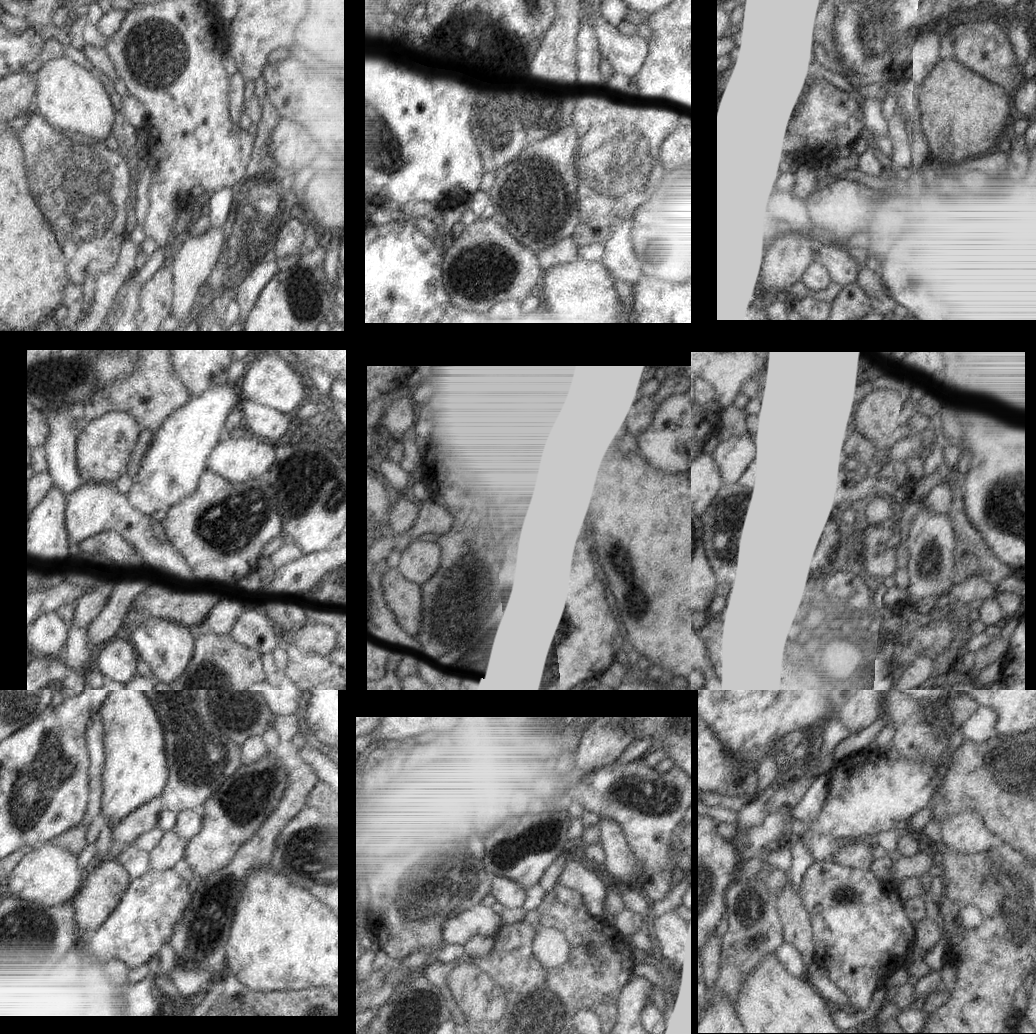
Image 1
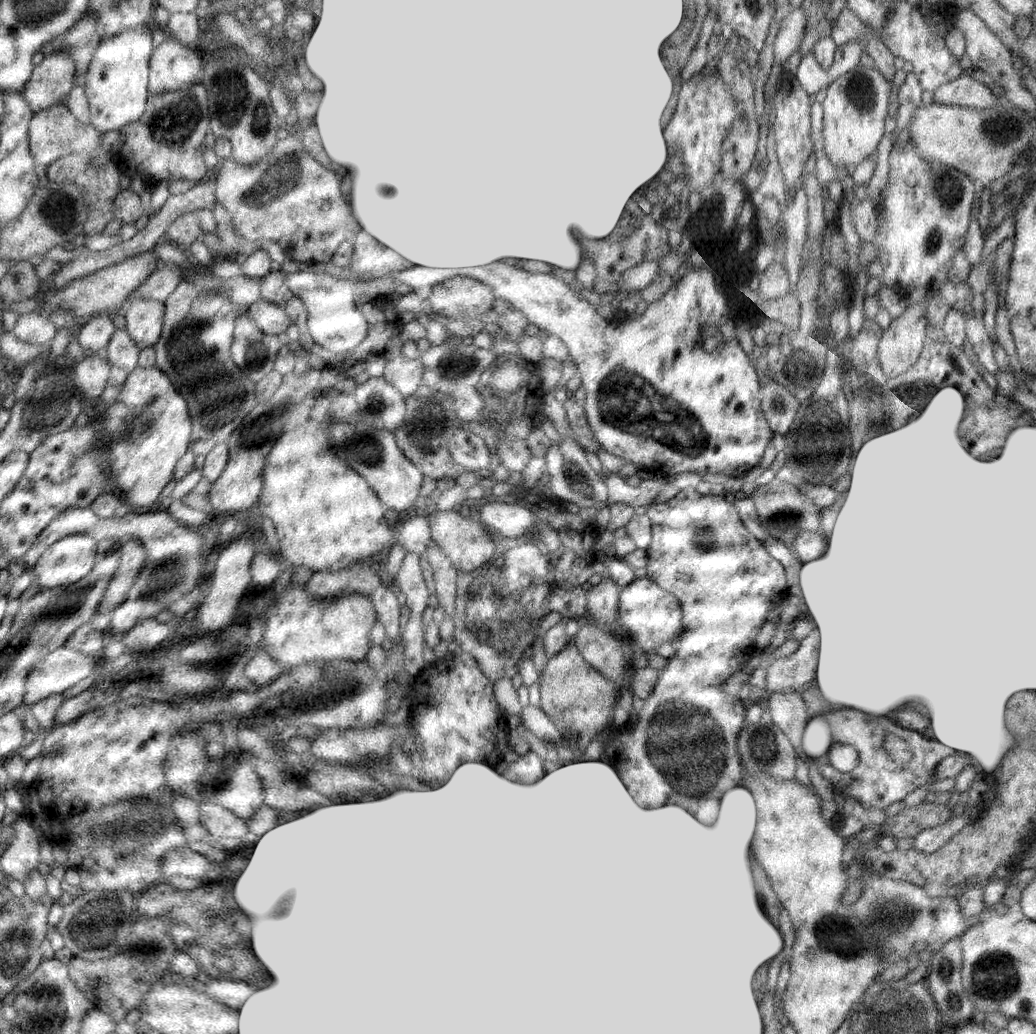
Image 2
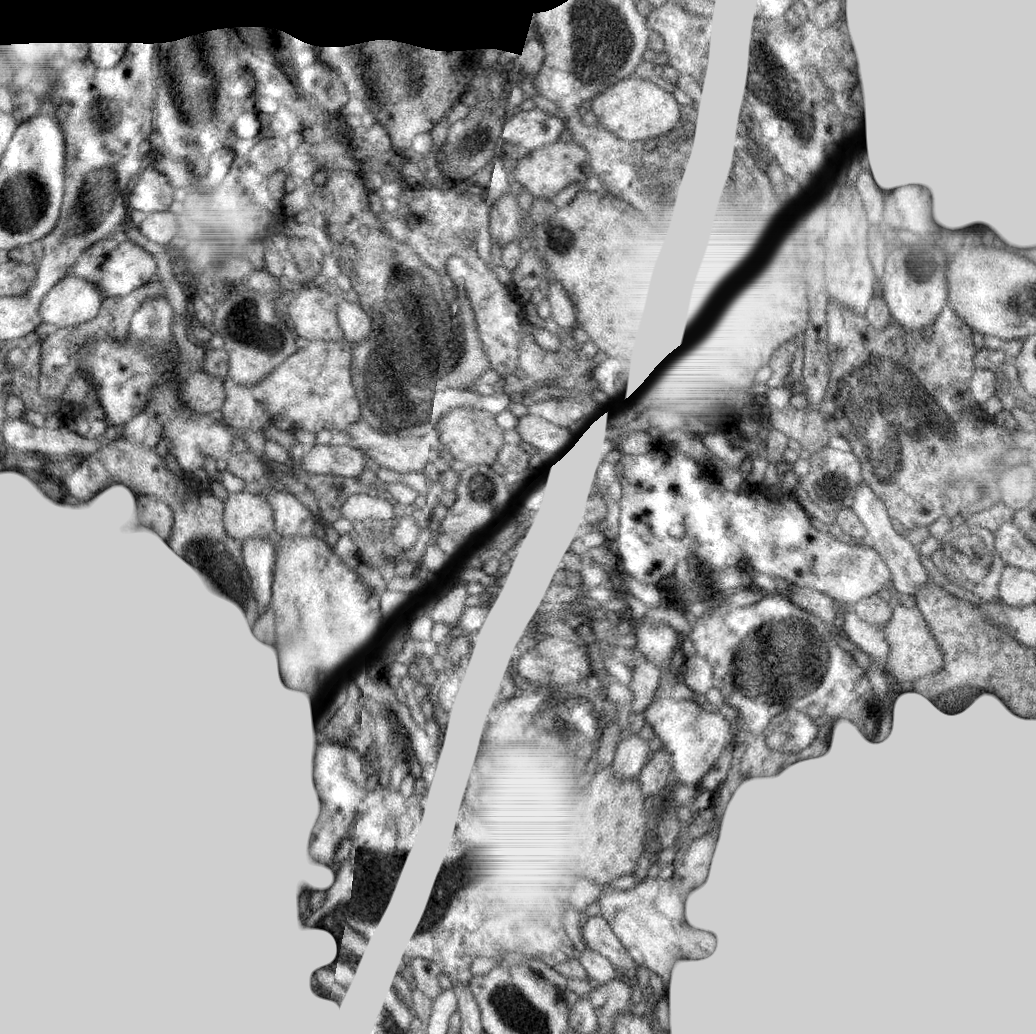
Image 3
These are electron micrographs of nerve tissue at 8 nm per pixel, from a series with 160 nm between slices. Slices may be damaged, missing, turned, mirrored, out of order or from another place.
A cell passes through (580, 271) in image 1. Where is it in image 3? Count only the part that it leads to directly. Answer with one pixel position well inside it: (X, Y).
(914, 654)

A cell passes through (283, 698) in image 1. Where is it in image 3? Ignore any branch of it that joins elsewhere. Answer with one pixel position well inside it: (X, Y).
(247, 516)

